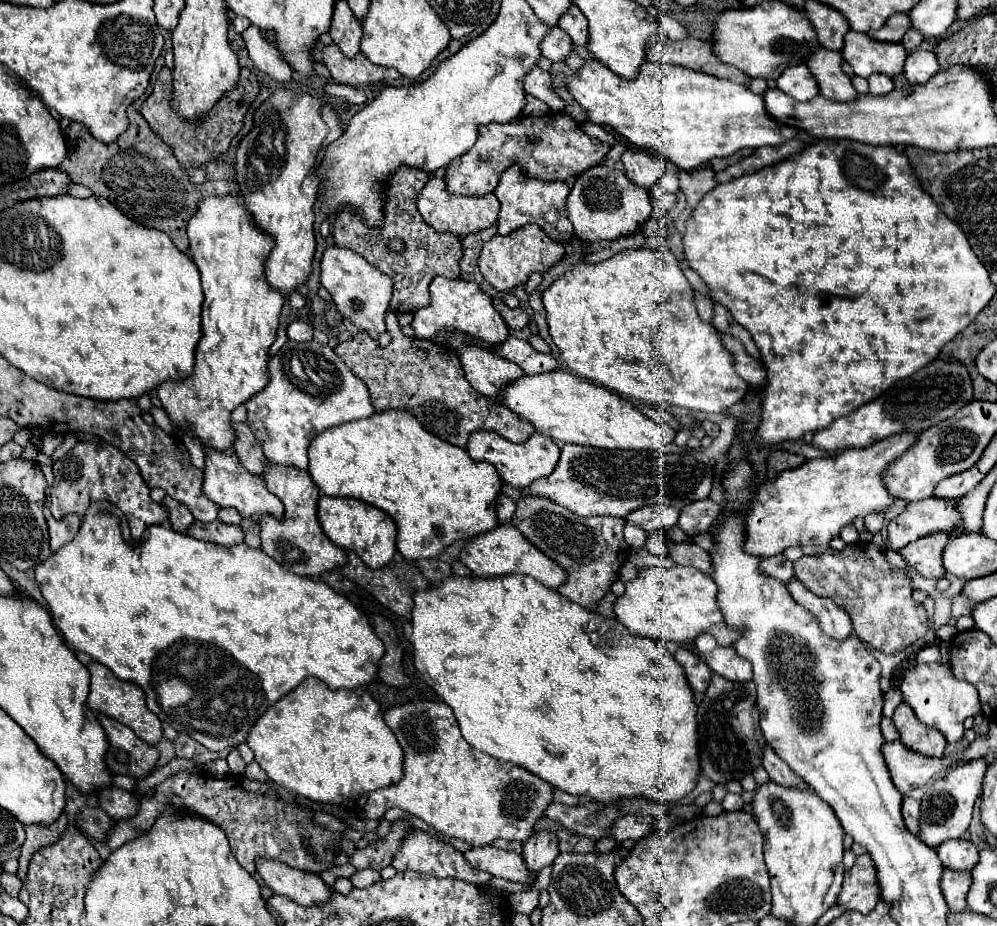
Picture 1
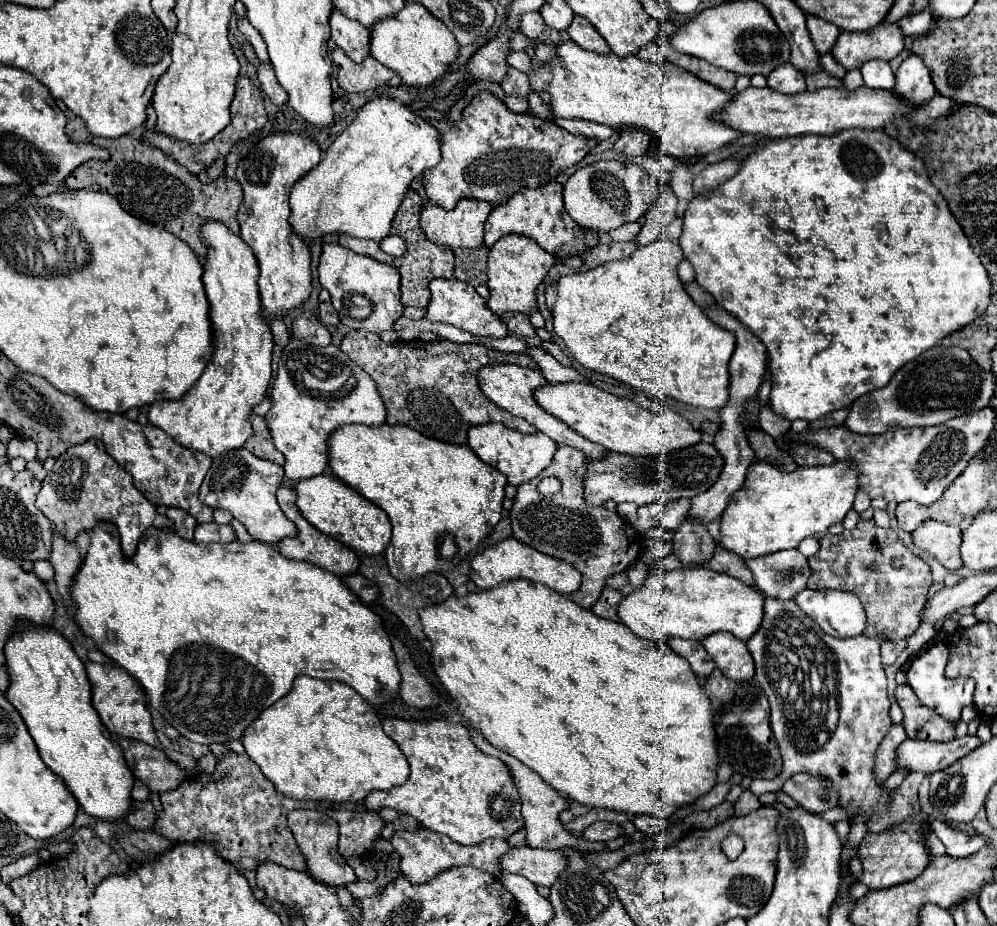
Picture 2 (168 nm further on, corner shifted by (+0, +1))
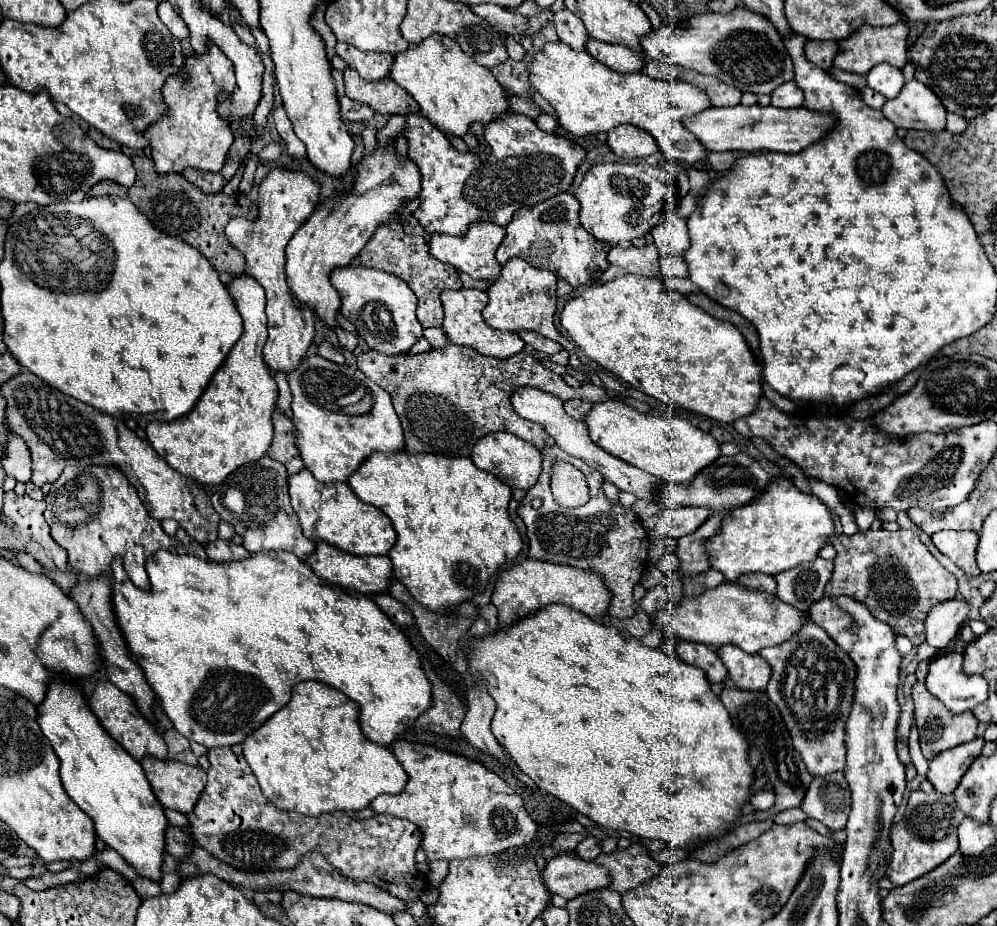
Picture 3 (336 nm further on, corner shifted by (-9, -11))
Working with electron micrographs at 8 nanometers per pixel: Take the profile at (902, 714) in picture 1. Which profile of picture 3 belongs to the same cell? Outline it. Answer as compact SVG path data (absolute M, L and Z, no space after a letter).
M916 683L912 687L912 701L914 701L914 721L920 731L920 747L922 747L922 753L926 759L938 755L940 751L946 751L946 749L966 743L966 741L972 741L976 737L978 719L972 713L962 713L962 715L950 713L944 705L938 705L938 701L934 701L934 697L930 697L928 689L922 683Z

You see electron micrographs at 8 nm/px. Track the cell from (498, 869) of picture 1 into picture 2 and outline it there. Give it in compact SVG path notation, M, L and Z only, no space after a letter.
M523 845L519 849L511 849L501 859L501 869L505 873L523 875L531 883L545 887L551 887L565 867L567 857L559 849L533 849Z

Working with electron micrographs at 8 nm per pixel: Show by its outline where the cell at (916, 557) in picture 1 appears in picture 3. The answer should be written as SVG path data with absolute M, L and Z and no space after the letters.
M938 531L932 535L932 543L966 575L980 575L980 569L974 561L978 545L978 535L974 531Z

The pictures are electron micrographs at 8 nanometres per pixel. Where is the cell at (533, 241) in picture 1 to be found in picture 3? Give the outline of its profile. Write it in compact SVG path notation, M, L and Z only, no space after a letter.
M508 259L502 267L500 277L488 287L490 303L486 305L482 317L484 321L500 331L536 331L548 339L558 341L569 352L569 365L577 371L583 366L579 360L572 342L564 338L552 323L552 315L556 311L556 275L546 269L536 269L524 259Z

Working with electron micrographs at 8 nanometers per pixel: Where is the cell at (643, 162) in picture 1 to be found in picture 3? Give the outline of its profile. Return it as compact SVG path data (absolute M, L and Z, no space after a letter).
M620 125L612 131L608 131L606 143L620 159L626 159L626 161L634 161L634 159L642 159L642 157L658 153L658 145L656 145L654 137L634 125L630 125L630 127Z

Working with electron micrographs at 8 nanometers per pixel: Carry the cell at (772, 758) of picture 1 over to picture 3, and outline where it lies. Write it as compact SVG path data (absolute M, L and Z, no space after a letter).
M830 773L828 777L814 777L806 789L802 811L810 819L822 821L830 829L844 829L850 815L850 787L844 773Z

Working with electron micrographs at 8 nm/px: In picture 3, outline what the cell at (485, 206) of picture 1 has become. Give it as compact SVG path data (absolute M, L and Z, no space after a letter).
M474 221L468 227L468 233L462 237L454 237L454 235L446 235L446 233L432 233L430 239L430 253L444 263L454 265L458 271L468 273L474 279L484 279L484 281L494 281L500 275L500 263L496 261L494 253L498 249L498 245L504 239L504 227L494 225L490 221Z

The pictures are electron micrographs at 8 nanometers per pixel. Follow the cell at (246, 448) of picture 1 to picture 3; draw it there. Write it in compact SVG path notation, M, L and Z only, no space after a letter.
M278 409L272 413L272 425L274 425L274 439L266 455L274 461L280 461L288 469L288 475L296 475L298 471L304 469L304 465L302 459L298 457L298 451L294 449L294 441L292 441L294 425Z

